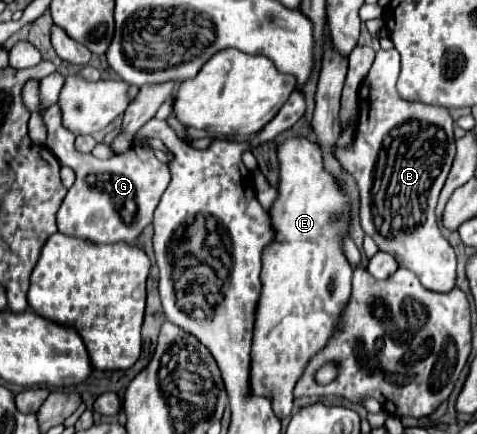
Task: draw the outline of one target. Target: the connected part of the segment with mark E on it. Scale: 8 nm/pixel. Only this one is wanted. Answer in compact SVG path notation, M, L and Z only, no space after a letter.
M307 137L287 139L279 145L279 197L271 209L275 225L275 241L263 253L263 293L257 305L257 325L251 351L251 389L255 395L273 399L273 409L279 417L289 417L293 409L293 385L301 377L309 357L317 353L329 339L339 321L345 299L349 299L353 269L343 257L339 235L347 233L347 197L323 169L319 145Z

